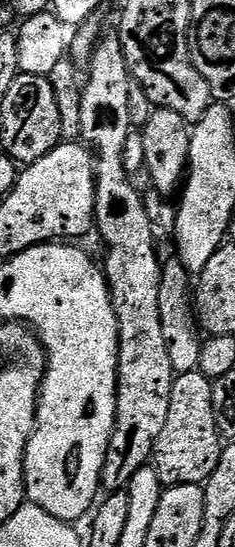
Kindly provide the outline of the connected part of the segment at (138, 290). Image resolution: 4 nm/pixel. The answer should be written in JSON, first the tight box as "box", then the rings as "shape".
{"box":[81,35,176,493],"shape":[[[118,35],[100,39],[95,47],[95,53],[91,56],[89,65],[91,77],[85,80],[82,85],[83,97],[81,98],[81,132],[84,141],[91,140],[90,147],[93,149],[95,157],[95,228],[101,239],[107,243],[107,264],[105,263],[105,275],[107,278],[107,288],[111,292],[111,305],[115,311],[115,317],[119,323],[119,385],[117,386],[117,410],[115,411],[115,426],[114,432],[110,438],[110,445],[107,448],[106,462],[102,470],[101,486],[104,491],[114,493],[124,489],[130,484],[131,478],[137,470],[146,467],[150,458],[154,455],[156,439],[160,437],[161,430],[165,426],[165,418],[169,418],[169,398],[173,394],[173,386],[175,385],[176,373],[171,361],[169,360],[169,349],[165,344],[164,331],[161,328],[161,313],[160,313],[160,289],[162,280],[162,264],[160,264],[159,253],[157,251],[157,241],[155,242],[155,228],[151,225],[151,216],[147,213],[147,208],[143,205],[143,200],[139,197],[139,192],[135,189],[135,180],[133,176],[126,172],[125,162],[123,161],[123,147],[126,144],[126,139],[129,138],[133,131],[133,125],[130,118],[129,110],[129,90],[133,83],[130,72],[127,71],[127,59],[125,58],[125,50],[123,49],[123,41]]]}

